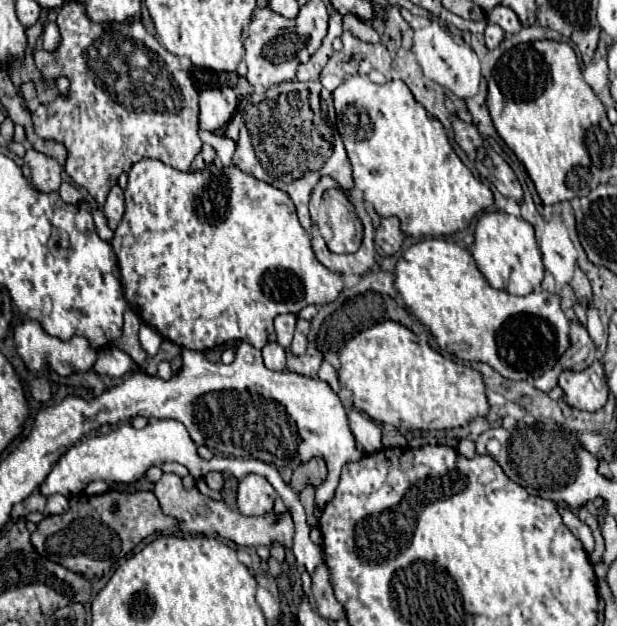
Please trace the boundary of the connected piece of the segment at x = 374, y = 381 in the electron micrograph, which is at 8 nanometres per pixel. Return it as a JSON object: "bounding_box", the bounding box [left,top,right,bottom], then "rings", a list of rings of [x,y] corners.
{"bounding_box":[339,321,489,429],"rings":[[[395,321],[377,323],[355,335],[339,353],[341,369],[339,383],[353,393],[353,403],[373,421],[405,429],[455,429],[471,423],[477,417],[489,415],[489,399],[485,395],[485,381],[477,369],[443,357],[421,341],[413,331]]]}

